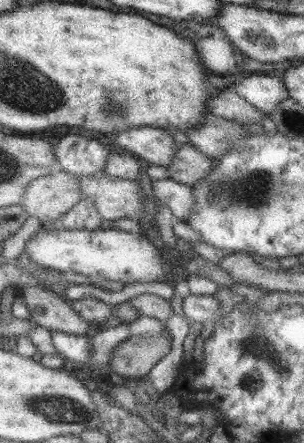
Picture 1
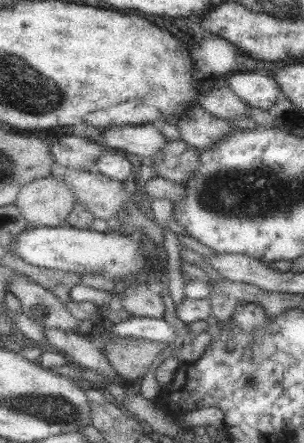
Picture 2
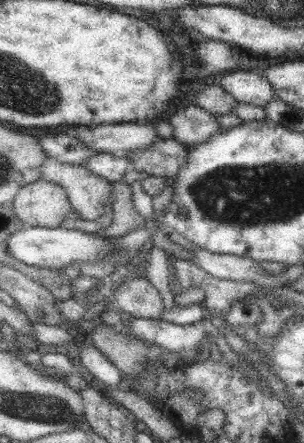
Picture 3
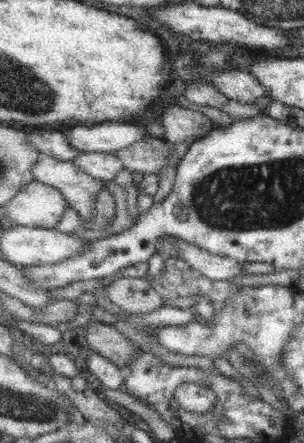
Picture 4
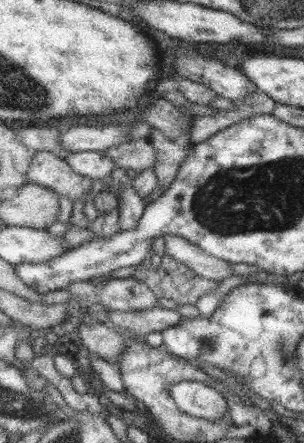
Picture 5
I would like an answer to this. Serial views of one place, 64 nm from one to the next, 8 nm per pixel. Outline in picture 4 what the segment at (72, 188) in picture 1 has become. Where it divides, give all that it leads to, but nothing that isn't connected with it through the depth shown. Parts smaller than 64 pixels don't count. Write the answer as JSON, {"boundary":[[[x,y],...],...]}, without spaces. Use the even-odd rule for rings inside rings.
{"boundary":[[[31,182],[21,186],[21,190],[11,198],[11,202],[7,202],[5,208],[15,226],[53,230],[53,226],[67,210],[65,204],[65,198],[51,186]]]}

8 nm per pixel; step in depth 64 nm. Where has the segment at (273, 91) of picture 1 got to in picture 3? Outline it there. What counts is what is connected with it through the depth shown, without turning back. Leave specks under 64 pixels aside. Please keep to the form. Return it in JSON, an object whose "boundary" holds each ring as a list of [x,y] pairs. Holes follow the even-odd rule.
{"boundary":[[[227,72],[215,78],[215,84],[221,86],[227,94],[231,94],[237,104],[249,104],[249,106],[259,106],[265,108],[271,100],[275,100],[275,92],[265,82],[263,76],[253,74],[253,72]]]}

